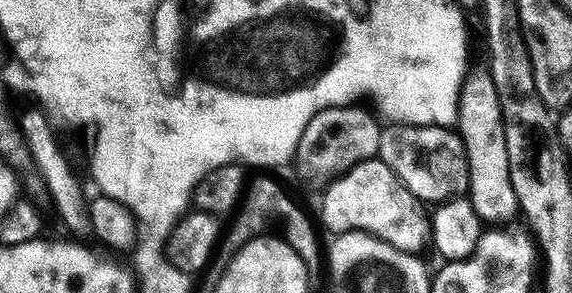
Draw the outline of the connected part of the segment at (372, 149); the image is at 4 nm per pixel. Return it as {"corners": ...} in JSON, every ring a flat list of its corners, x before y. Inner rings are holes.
{"corners":[[342,104,342,106,340,106,339,108,326,108,325,110,321,110,309,122,309,126,305,130,305,134,301,134,301,138,299,139,299,144,295,148,293,164,294,167,296,166,299,167,300,174,303,175,304,178,307,179,309,183,319,184,318,186,326,186,330,184,332,180,336,180,338,176,343,175,344,172,349,171,349,169,351,169,353,165,361,163,362,160,370,160,372,159,372,157,376,155,376,153,378,153,379,133,381,131,380,121,377,119,376,113,374,111,368,110,368,112,366,112,365,109,359,107,363,107,363,106,356,106,355,104]]}

